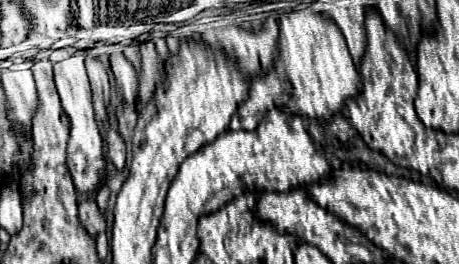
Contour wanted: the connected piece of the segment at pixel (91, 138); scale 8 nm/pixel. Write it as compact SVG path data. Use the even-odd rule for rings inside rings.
M77 52L75 56L61 60L53 66L55 72L55 84L63 102L63 108L71 120L71 138L69 138L69 150L67 150L67 164L75 182L75 188L79 192L93 194L95 188L101 186L101 180L105 178L105 160L103 160L103 140L99 136L99 128L95 124L93 104L91 104L91 88L85 72L85 54Z

